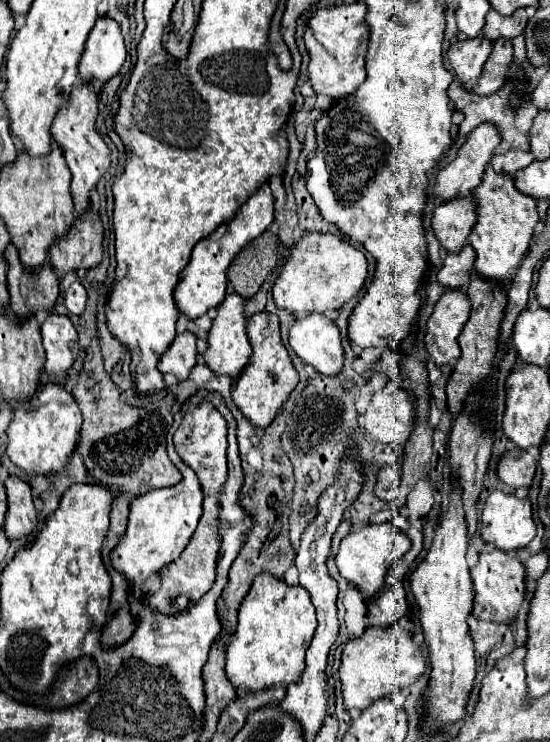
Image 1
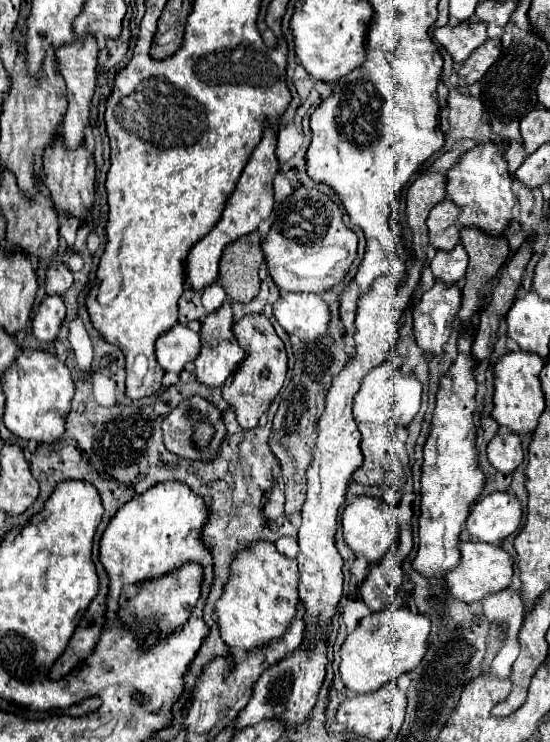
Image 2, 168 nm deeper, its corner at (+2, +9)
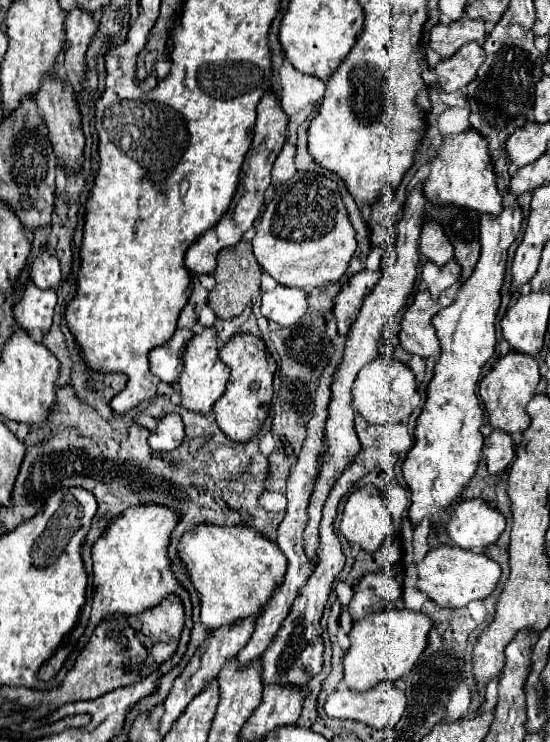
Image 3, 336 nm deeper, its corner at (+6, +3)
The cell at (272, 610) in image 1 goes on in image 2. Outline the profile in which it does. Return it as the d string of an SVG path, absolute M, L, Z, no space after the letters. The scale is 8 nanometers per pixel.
M256 540L232 556L230 578L224 594L216 602L216 620L220 636L232 650L252 650L282 638L298 602L298 568L296 560L286 558L272 542Z

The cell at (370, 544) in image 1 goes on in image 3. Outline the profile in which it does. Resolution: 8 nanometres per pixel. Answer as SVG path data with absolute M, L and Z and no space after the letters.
M362 486L352 492L342 512L340 532L348 542L360 544L370 554L378 552L392 536L392 516L374 486Z

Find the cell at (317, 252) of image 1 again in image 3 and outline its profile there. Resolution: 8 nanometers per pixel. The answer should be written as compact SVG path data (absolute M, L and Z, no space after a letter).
M296 172L276 188L252 246L260 268L278 284L310 290L338 282L356 252L356 232L342 204L338 182L312 172Z

